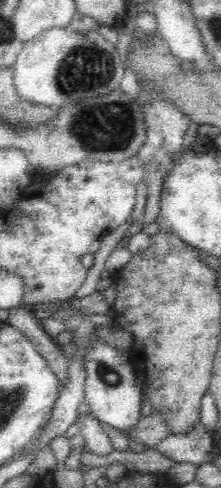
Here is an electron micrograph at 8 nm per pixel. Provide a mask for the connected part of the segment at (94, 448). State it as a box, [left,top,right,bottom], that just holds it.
[65,414,114,456]

